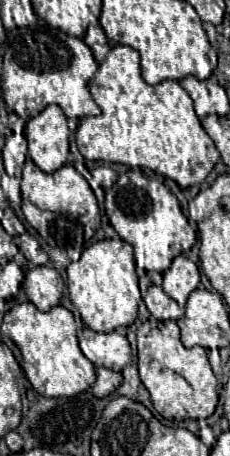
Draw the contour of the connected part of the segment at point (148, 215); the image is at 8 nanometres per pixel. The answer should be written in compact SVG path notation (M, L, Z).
M128 169L118 177L114 187L106 191L104 209L118 235L132 245L136 267L146 271L166 271L176 255L196 243L196 231L184 217L178 199L160 179L144 175L142 169Z

